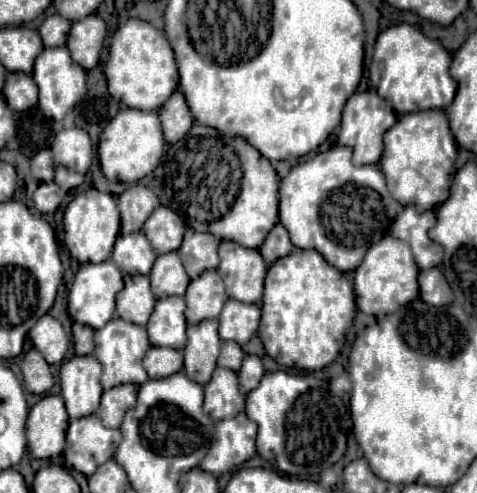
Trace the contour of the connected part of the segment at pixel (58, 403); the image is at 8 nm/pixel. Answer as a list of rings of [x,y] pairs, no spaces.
[[[60,395],[42,397],[28,415],[28,451],[36,459],[50,459],[62,453],[66,443],[68,413]]]

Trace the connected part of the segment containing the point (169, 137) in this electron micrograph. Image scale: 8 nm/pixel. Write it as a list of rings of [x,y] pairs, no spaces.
[[[180,91],[172,93],[172,97],[160,107],[158,115],[162,121],[162,131],[164,131],[166,143],[180,141],[194,125],[194,117],[190,115],[190,109]]]

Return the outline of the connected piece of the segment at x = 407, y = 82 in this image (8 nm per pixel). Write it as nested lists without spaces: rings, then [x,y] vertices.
[[[398,23],[382,31],[374,45],[370,81],[378,87],[396,113],[444,109],[453,101],[457,84],[449,73],[452,56],[440,41],[426,37],[410,23]]]

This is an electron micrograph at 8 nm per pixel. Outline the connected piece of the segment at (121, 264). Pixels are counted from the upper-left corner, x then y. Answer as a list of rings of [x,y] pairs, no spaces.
[[[140,231],[130,235],[120,235],[116,239],[112,261],[118,265],[120,271],[126,271],[130,275],[134,273],[148,275],[150,267],[154,265],[154,259],[156,259],[156,253],[150,247],[150,241],[146,239],[146,235],[142,235]]]

